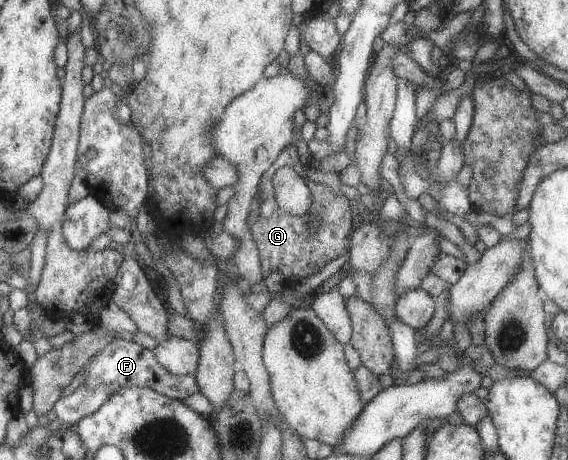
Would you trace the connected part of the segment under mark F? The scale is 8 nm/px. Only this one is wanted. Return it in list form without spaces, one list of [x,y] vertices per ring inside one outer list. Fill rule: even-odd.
[[[121,335],[113,339],[107,346],[98,350],[98,354],[93,354],[79,372],[83,371],[85,380],[83,386],[95,388],[95,386],[109,386],[115,391],[118,388],[147,387],[153,389],[161,395],[165,395],[171,400],[185,400],[191,394],[199,394],[195,374],[183,374],[178,378],[171,377],[171,374],[161,366],[154,357],[151,349],[145,349],[130,340],[128,336]]]

